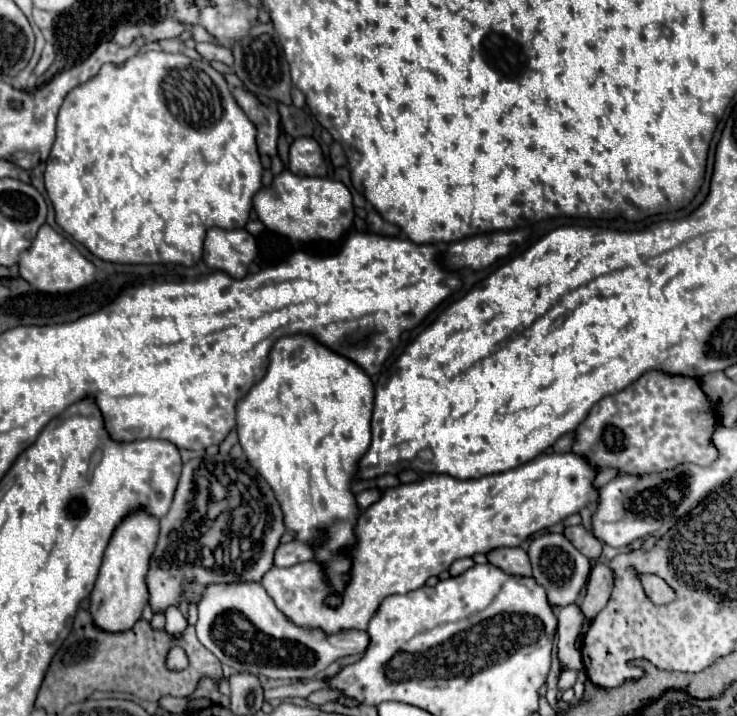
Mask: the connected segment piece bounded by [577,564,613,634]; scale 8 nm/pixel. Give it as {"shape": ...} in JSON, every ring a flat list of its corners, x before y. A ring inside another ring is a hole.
{"shape":[[595,564,591,574,589,574,589,584,587,584,587,592,585,592,585,598,581,598,577,602,579,610,583,612,585,616,585,622,581,626,581,634,587,632,591,620,599,614,599,610,607,604,609,600,609,594,611,594,611,588,613,588,613,576,611,576,611,570,607,564]]}

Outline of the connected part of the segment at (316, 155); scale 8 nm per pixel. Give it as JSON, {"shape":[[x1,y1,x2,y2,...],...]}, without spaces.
{"shape":[[297,138,289,150,289,170,299,176,323,176,323,152,313,138]]}

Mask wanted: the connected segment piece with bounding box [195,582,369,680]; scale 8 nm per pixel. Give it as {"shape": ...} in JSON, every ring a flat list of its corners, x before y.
{"shape":[[257,582,211,584,197,610,199,620,195,628,199,642,235,672,283,680,309,680,333,660,365,652,369,646,367,632,347,630,339,634,325,634,321,630,305,630,289,624,267,596,265,588]]}

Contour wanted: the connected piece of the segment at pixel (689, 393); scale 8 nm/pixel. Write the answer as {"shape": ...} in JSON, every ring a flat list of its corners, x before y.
{"shape":[[647,370,639,380,629,384,617,394,605,396,599,400,589,416,577,426,575,440,571,452,585,458,589,464,597,468,615,468,621,474,655,474,671,470,683,462,691,462,697,466,709,466,719,458,719,450,713,446,713,432,719,428,717,414,713,412,713,404,707,400,697,378,667,374,663,370]]}

